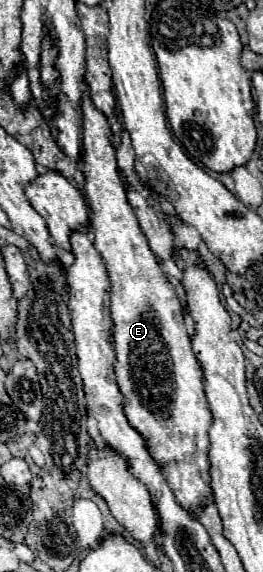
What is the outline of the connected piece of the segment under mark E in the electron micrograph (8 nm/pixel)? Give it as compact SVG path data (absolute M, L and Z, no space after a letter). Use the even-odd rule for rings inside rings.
M90 95L82 99L84 111L84 177L86 177L86 201L92 211L90 225L96 233L94 247L104 259L106 271L110 275L110 311L114 321L114 347L116 347L116 379L124 395L124 413L130 425L148 441L148 451L154 461L162 467L166 481L176 495L178 503L196 515L198 505L210 495L210 463L208 463L208 429L210 413L202 385L202 367L192 353L190 335L184 325L182 303L176 297L174 287L168 283L160 261L148 247L132 207L128 205L126 191L116 165L116 151L110 145L110 125L108 119L92 105Z

